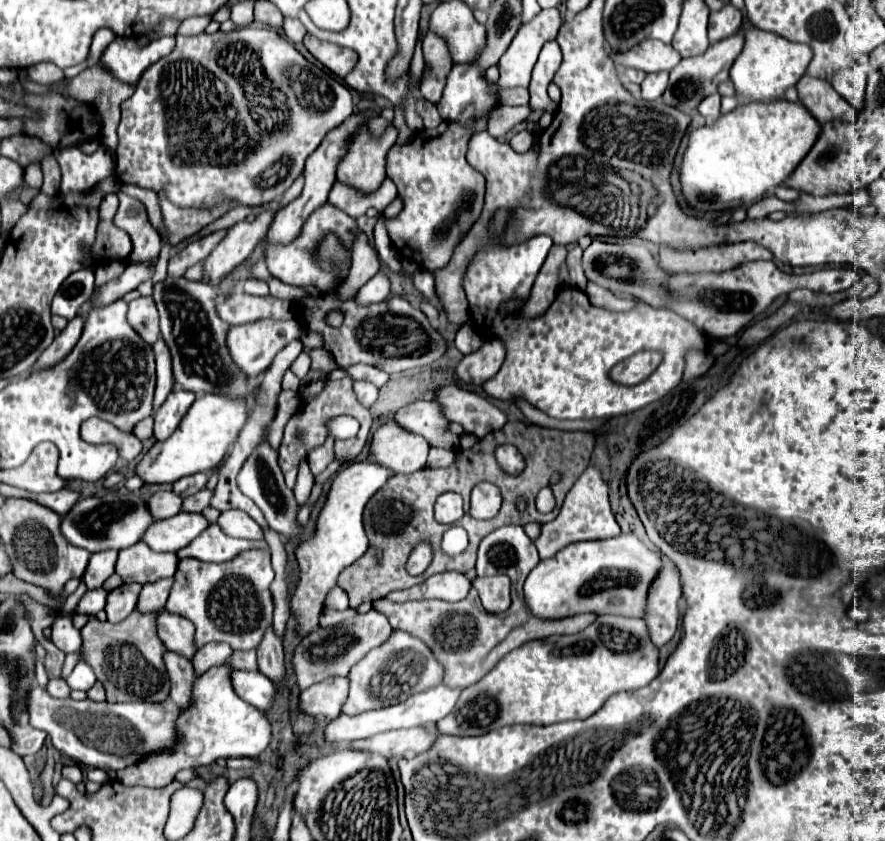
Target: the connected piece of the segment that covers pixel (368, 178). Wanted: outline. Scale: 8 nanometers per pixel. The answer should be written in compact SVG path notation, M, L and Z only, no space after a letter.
M368 125L356 133L356 141L352 141L352 149L344 153L344 161L338 165L336 177L342 183L348 183L360 191L374 191L386 177L386 153L396 143L398 129L392 125L384 137L368 137Z

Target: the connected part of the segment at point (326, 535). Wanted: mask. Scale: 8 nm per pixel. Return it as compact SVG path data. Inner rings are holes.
M370 461L352 463L346 469L342 469L330 485L324 507L316 519L312 537L298 543L298 547L294 549L294 555L298 561L298 579L292 585L290 607L292 607L292 615L298 619L300 637L308 635L318 627L318 617L324 609L326 593L336 585L340 571L352 565L368 549L368 537L362 527L362 511L368 499L380 487L384 487L388 477L392 477L390 469Z

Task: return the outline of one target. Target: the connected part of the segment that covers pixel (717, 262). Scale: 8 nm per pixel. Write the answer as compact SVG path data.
M752 241L734 245L710 245L696 249L676 249L660 245L660 267L668 273L680 271L728 271L750 259L770 259L770 251Z

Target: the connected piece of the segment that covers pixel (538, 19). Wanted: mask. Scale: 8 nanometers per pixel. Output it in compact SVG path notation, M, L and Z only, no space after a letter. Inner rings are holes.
M542 9L534 19L530 19L528 23L524 23L520 27L520 31L516 33L514 41L510 43L508 51L500 57L498 61L498 69L500 69L500 81L496 85L490 85L490 91L494 93L494 97L498 99L498 91L502 87L516 87L516 85L526 85L530 83L530 75L532 75L532 69L534 69L534 63L538 59L538 53L540 49L544 47L546 41L552 41L556 39L558 35L558 29L562 25L562 17L560 17L560 11L558 9Z

